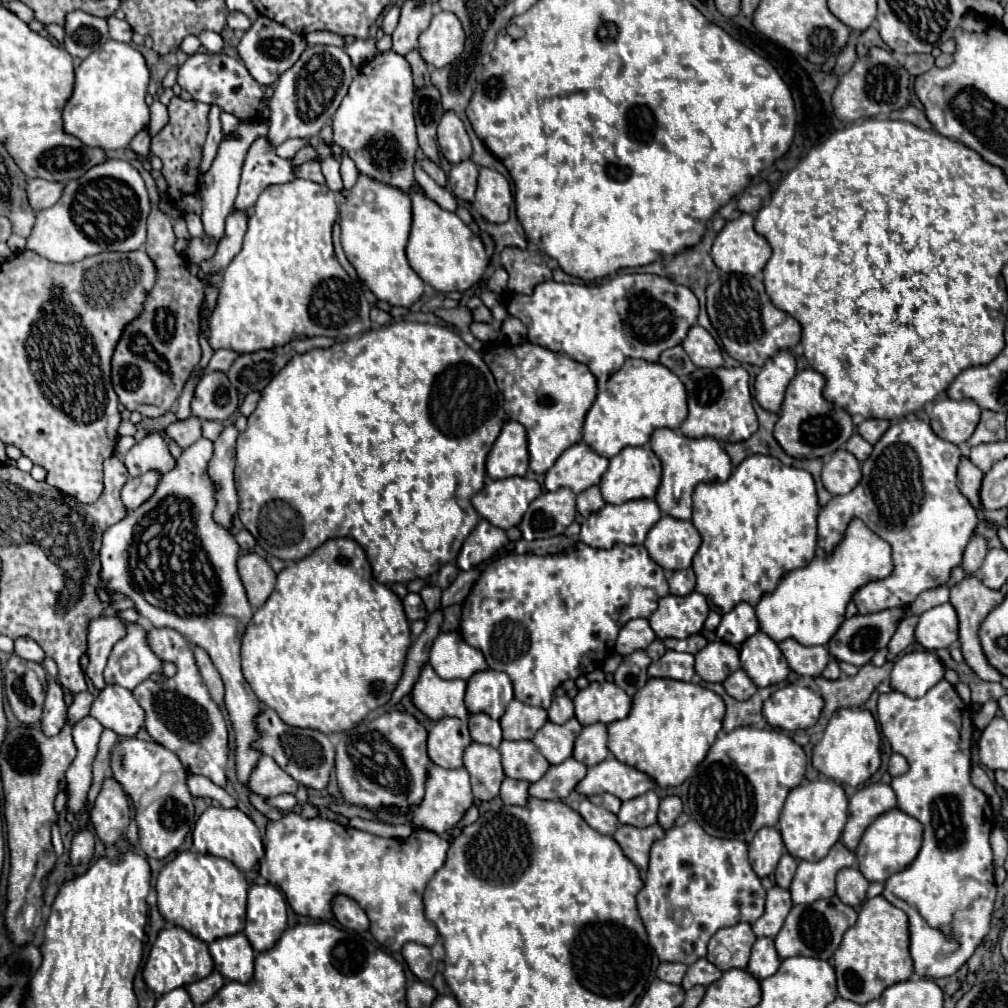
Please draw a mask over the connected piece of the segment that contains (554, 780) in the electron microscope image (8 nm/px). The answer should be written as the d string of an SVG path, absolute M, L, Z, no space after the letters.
M571 757L559 765L551 765L543 779L531 783L529 793L531 797L537 799L551 799L551 793L557 795L559 799L565 799L585 775L587 775L587 767Z

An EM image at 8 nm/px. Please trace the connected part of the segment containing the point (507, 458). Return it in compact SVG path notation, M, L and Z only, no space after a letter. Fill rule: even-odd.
M507 421L487 455L487 473L491 479L525 475L529 467L527 431L521 423Z

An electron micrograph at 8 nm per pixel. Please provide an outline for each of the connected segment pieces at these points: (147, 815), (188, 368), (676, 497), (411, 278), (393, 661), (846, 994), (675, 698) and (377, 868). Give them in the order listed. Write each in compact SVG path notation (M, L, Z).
M137 737L121 739L111 753L111 777L133 801L139 845L147 857L165 859L171 855L183 843L193 821L193 797L187 787L187 771L179 763L179 757L153 741L141 741Z
M153 203L147 219L145 251L155 261L157 281L147 295L143 313L125 327L111 361L111 377L119 401L127 411L139 411L145 417L161 417L171 411L185 381L201 361L199 309L205 289L203 283L187 271L183 255L175 253L175 241L171 219Z
M655 429L649 445L655 451L655 455L661 459L661 465L663 465L663 479L657 489L655 501L659 503L663 513L667 513L675 519L685 519L685 521L691 519L691 509L693 509L691 497L693 497L693 489L697 483L729 479L729 475L733 471L727 451L713 437L689 439L677 429Z
M359 175L355 187L351 191L343 191L339 201L341 245L357 275L377 299L391 305L411 307L425 289L425 283L409 267L405 257L405 245L411 229L411 199L395 187L375 183L369 177Z
M351 537L329 539L321 547L317 547L311 555L307 555L305 559L289 563L277 575L277 585L275 585L273 593L253 613L253 619L247 623L245 633L241 637L243 675L245 675L247 683L251 685L251 689L255 691L255 695L259 697L259 701L265 703L267 707L271 707L287 725L291 725L291 727L307 727L307 729L313 729L313 731L321 731L325 735L347 731L353 725L357 725L371 711L375 711L379 707L385 707L385 703L391 699L391 693L393 693L397 681L401 679L405 655L407 655L407 649L411 645L411 631L409 631L409 621L407 621L407 617L403 613L403 603L401 605L399 603L401 603L399 597L391 589L387 589L385 585L377 583L375 579L371 583L371 565L369 565L369 561L365 557L365 551L361 549L361 545L355 539L351 539Z
M881 895L867 899L861 905L857 923L845 933L831 963L837 975L837 995L859 1005L877 999L889 985L907 981L913 975L907 915Z
M653 677L633 695L629 715L607 725L607 745L621 763L651 775L659 787L675 787L681 785L705 759L711 743L721 731L723 715L723 699L713 691L695 683Z
M287 813L279 821L269 821L263 836L265 855L260 863L259 872L271 885L277 885L291 909L299 915L313 917L313 919L331 919L331 897L335 893L349 895L355 899L367 913L371 921L371 935L389 951L401 951L407 941L421 943L421 945L435 945L439 933L437 927L425 919L423 913L423 891L427 881L435 875L439 867L443 867L447 859L449 841L439 837L427 829L415 829L407 839L383 839L353 827L343 827L339 823L313 817L303 819L297 813Z

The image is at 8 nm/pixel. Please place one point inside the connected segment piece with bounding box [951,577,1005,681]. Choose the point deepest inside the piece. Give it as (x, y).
(972, 600)

